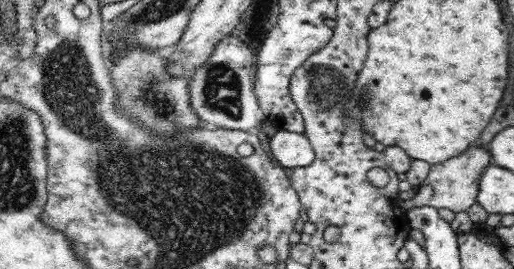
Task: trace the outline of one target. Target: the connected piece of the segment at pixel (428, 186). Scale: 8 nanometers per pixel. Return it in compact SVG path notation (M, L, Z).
M470 146L462 154L449 158L440 164L434 164L424 182L416 189L413 198L401 201L401 207L406 213L411 208L430 206L432 208L448 208L455 214L464 212L476 202L478 196L478 186L480 186L480 176L484 168L492 165L489 148L476 148Z

